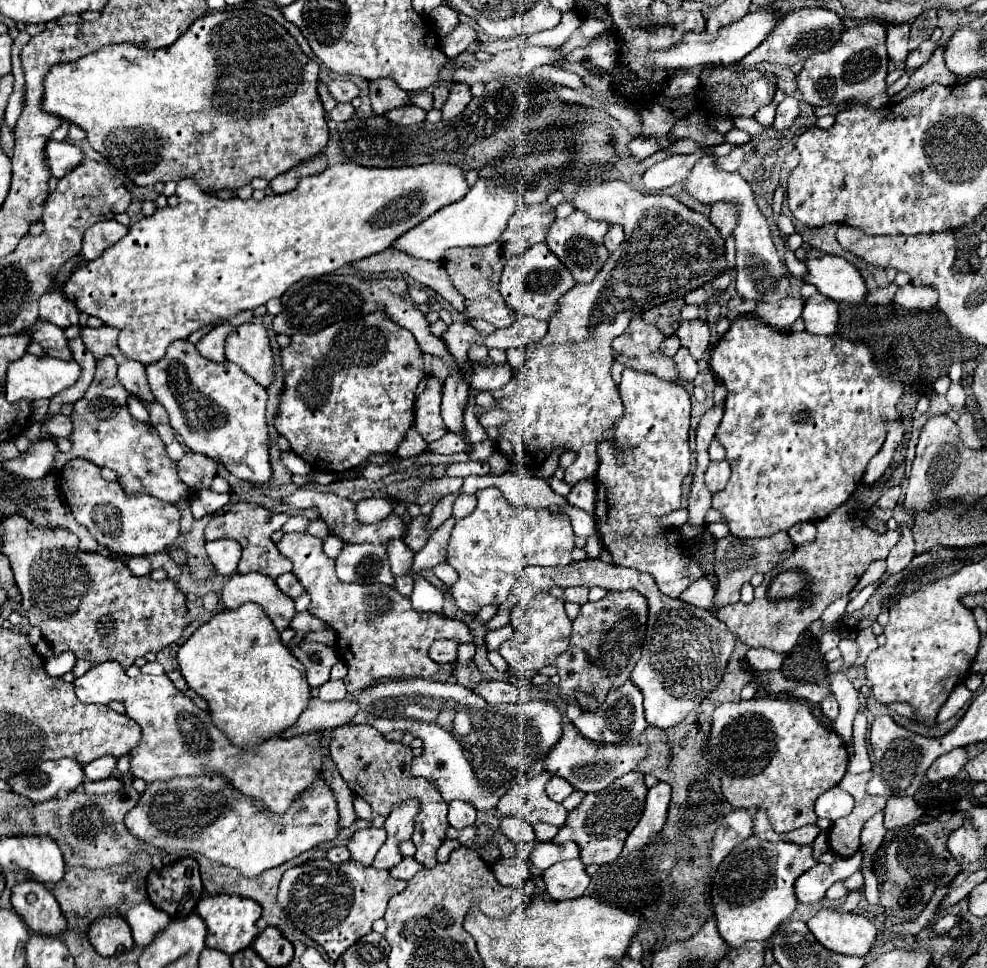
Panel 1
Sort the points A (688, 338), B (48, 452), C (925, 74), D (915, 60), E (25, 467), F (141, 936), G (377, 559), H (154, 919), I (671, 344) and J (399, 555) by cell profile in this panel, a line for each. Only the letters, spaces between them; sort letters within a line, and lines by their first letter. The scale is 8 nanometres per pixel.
A
B E
C
D
F H
G
I
J

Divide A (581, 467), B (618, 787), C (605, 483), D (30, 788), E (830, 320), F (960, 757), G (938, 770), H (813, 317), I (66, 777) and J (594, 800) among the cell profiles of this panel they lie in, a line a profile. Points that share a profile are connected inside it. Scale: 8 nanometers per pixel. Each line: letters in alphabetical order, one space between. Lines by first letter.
A
B J
C
D I
E H
F G

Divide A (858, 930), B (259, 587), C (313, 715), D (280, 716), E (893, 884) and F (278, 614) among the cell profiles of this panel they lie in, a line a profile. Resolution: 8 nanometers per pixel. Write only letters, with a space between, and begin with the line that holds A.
A
B F
C
D
E

